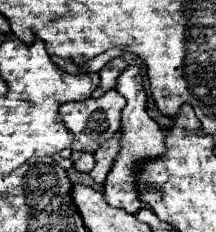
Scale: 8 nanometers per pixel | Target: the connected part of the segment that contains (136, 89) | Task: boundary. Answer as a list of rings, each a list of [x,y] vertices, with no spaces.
[[[129,64],[121,72],[121,76],[117,78],[117,90],[119,90],[121,96],[125,96],[127,106],[123,108],[121,152],[119,152],[119,156],[117,156],[109,176],[105,180],[105,200],[111,206],[123,208],[123,210],[135,214],[141,208],[141,202],[139,202],[137,192],[135,192],[135,174],[133,174],[133,170],[137,168],[137,164],[141,160],[157,158],[165,152],[165,144],[163,144],[165,134],[161,132],[159,124],[153,118],[149,118],[149,114],[147,114],[147,94],[145,94],[145,88],[143,88],[143,74],[141,74],[141,68],[137,64]]]

